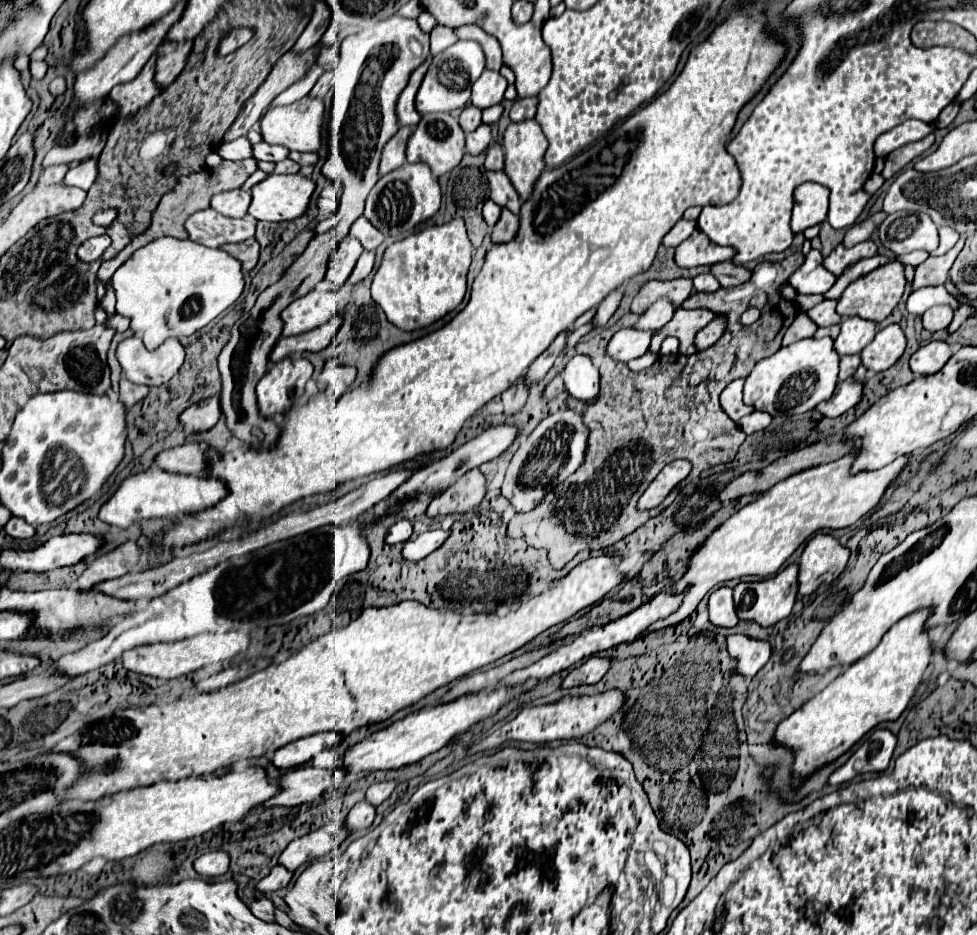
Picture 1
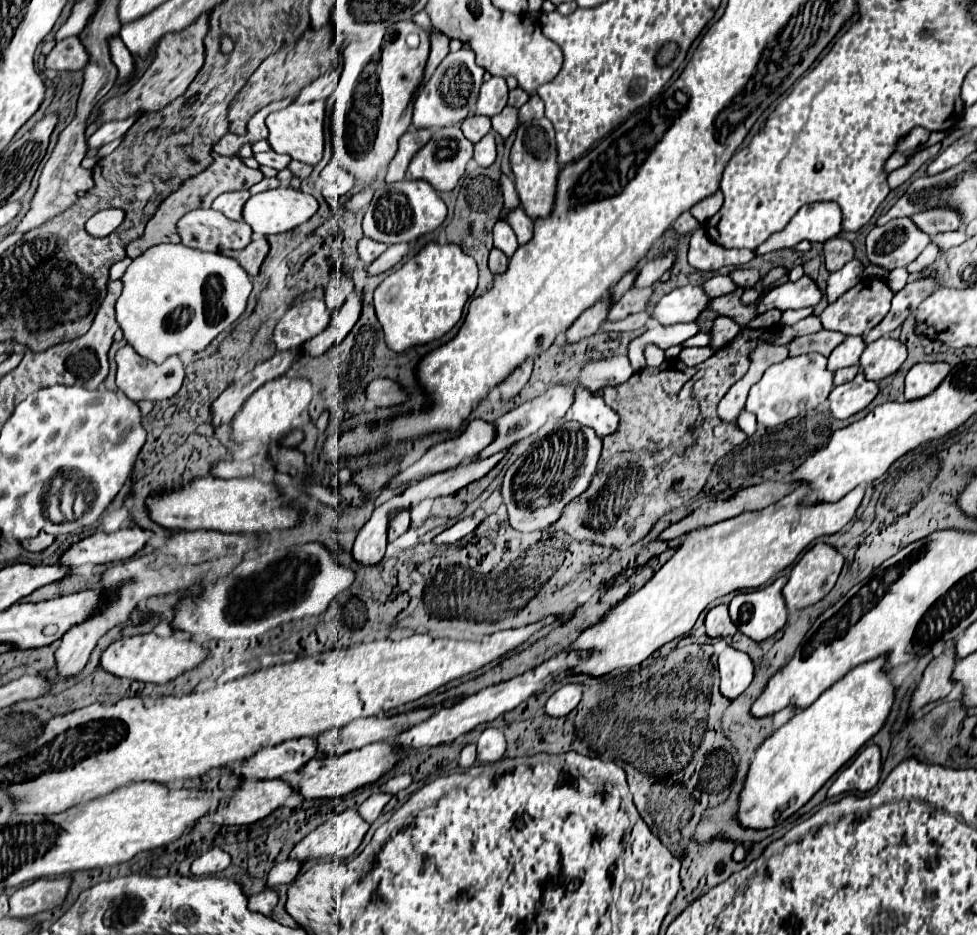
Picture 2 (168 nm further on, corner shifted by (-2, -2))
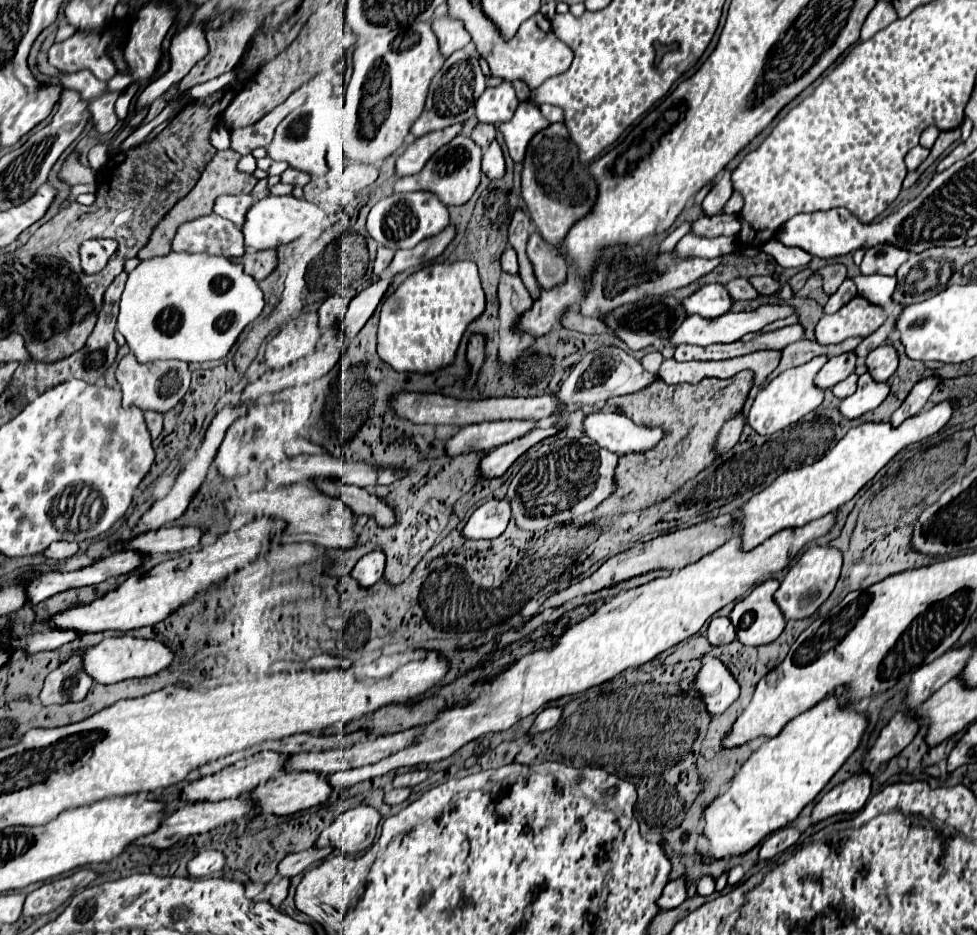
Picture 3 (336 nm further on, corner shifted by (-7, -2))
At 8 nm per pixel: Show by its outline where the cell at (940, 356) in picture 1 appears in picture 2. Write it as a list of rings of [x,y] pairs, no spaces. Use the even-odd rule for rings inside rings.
[[[917,363],[905,379],[905,401],[923,399],[933,393],[949,371],[947,363]]]

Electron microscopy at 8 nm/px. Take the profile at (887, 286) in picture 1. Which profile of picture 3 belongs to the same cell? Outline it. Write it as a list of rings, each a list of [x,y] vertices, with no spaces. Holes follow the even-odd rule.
[[[856,295],[852,301],[840,307],[840,311],[822,315],[816,325],[816,341],[822,345],[832,345],[848,337],[868,337],[884,323],[886,317],[884,307]]]

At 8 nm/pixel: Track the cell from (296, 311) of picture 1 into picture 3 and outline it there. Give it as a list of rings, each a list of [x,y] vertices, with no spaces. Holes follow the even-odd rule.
[[[314,311],[300,313],[290,319],[266,347],[266,365],[270,369],[282,369],[296,359],[314,351],[320,339],[318,315]]]

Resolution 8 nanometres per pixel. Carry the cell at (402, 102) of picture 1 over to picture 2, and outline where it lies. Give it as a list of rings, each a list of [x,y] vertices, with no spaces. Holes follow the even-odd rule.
[[[437,31],[437,33],[431,35],[431,55],[429,55],[429,61],[427,61],[427,67],[425,67],[425,79],[423,81],[427,81],[433,75],[433,71],[437,69],[437,65],[449,53],[449,41],[451,39],[447,35],[443,35],[441,31]]]

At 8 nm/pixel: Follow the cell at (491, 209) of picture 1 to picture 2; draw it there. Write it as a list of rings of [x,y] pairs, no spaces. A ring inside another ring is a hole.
[[[505,221],[495,223],[495,227],[493,227],[493,245],[495,245],[495,249],[503,251],[507,255],[507,259],[511,259],[515,249],[519,247],[513,229]]]

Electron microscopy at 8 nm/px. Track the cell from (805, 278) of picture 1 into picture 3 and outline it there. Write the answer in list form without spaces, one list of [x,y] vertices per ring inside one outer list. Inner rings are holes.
[[[762,303],[758,309],[752,311],[742,311],[742,313],[724,313],[718,319],[702,319],[700,315],[690,315],[688,319],[684,319],[684,323],[680,325],[680,329],[676,329],[670,335],[670,343],[672,345],[682,345],[682,343],[690,343],[690,345],[714,345],[714,343],[732,343],[738,341],[742,335],[752,333],[752,331],[760,331],[764,325],[788,317],[792,315],[796,309],[788,303]]]

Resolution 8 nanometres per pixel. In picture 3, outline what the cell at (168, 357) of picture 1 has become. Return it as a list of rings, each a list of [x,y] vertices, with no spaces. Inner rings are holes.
[[[132,353],[122,357],[116,369],[116,379],[120,385],[120,391],[124,395],[124,407],[138,407],[142,411],[154,409],[154,411],[168,411],[172,409],[188,391],[190,387],[190,369],[184,361],[152,361],[152,363],[138,363]]]

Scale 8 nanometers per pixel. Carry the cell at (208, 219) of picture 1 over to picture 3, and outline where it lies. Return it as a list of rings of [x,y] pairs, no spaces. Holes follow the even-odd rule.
[[[216,213],[182,223],[172,241],[172,249],[222,257],[240,257],[246,251],[242,231]]]

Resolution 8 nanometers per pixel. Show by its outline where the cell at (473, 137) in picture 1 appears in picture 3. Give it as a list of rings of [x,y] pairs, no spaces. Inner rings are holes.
[[[492,141],[482,155],[482,173],[488,179],[498,179],[504,175],[504,157],[498,141]]]

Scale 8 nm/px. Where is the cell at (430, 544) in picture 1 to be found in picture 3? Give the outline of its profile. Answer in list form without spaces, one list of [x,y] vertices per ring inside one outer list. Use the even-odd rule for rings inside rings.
[[[490,499],[484,505],[480,505],[468,519],[468,523],[462,529],[462,535],[466,539],[494,539],[498,537],[510,521],[510,503]]]

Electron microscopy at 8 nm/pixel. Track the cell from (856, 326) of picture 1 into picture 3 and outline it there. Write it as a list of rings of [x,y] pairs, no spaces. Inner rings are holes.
[[[854,351],[836,355],[836,357],[828,359],[824,369],[818,373],[816,385],[822,389],[832,389],[838,381],[842,381],[850,373],[854,373],[854,369],[856,369],[856,353]]]

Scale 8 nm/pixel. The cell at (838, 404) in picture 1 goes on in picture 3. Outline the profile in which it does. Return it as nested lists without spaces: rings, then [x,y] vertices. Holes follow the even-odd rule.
[[[868,373],[860,375],[858,379],[858,389],[854,395],[848,399],[842,399],[840,403],[840,413],[846,419],[856,419],[872,409],[876,409],[890,393],[888,383],[876,383]]]

